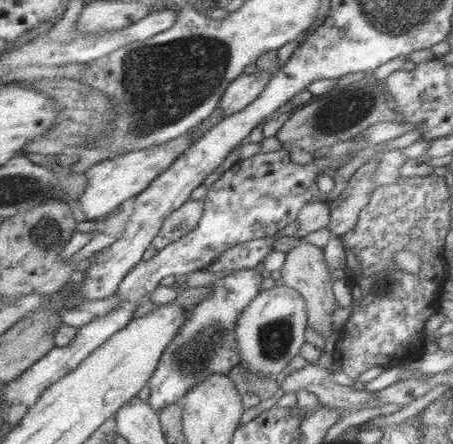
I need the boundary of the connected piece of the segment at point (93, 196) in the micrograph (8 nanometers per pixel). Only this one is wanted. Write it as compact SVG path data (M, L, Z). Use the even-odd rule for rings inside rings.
M194 127L190 131L186 132L185 135L178 136L177 139L170 140L170 142L166 142L166 144L154 144L153 147L144 148L142 150L138 150L134 152L128 152L128 154L124 156L118 156L112 159L107 158L107 159L101 160L95 165L92 165L89 169L86 170L88 172L88 185L86 185L86 189L84 189L84 193L82 193L82 197L80 197L80 201L82 202L82 207L83 207L82 209L84 210L84 214L86 215L86 217L90 218L90 221L97 221L97 220L106 218L112 215L112 213L116 210L116 208L118 208L118 206L120 206L120 204L122 204L122 202L126 202L126 200L130 200L130 198L134 198L134 196L137 197L138 195L142 194L142 192L144 192L146 188L152 186L152 183L156 181L156 179L160 177L160 175L163 175L164 172L168 171L168 169L170 169L170 167L174 165L174 162L178 160L178 157L182 157L182 155L186 154L186 151L190 150L190 147L196 145L196 141L198 141L198 139L202 139L202 137L204 137L204 135L206 135L206 133L210 131L210 129L212 128L209 128L208 130L198 130L197 127ZM191 133L198 134L198 136L196 136L196 139L193 139L193 140L190 139Z

